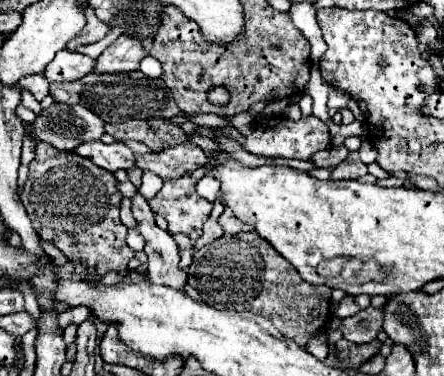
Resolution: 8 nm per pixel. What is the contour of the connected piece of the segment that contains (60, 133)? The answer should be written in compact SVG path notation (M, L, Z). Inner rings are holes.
M52 104L36 116L32 128L34 140L68 152L84 142L100 140L100 136L104 134L104 120L78 104Z

